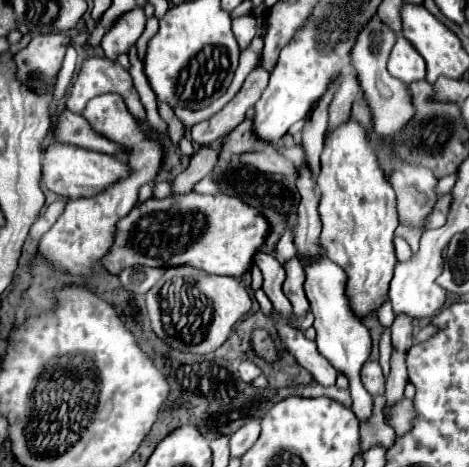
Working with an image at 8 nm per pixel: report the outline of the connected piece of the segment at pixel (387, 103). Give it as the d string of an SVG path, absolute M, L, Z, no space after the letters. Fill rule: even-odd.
M374 16L366 24L366 28L358 34L358 40L352 48L352 66L358 72L358 80L360 80L360 86L362 86L362 96L368 102L368 106L372 108L374 130L382 138L388 138L390 134L398 132L398 128L404 128L406 122L414 116L414 106L410 102L408 88L400 80L392 78L386 70L386 62L388 62L388 56L390 56L390 50L392 50L394 42L396 42L396 34L388 26L384 26L378 20L378 16Z

